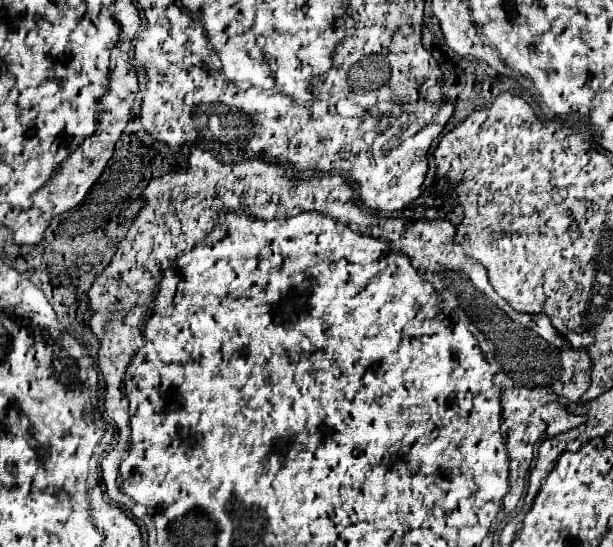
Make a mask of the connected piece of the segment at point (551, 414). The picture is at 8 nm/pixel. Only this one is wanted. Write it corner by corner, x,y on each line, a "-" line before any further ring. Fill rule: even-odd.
558,403
546,405
544,411
542,411
542,419
548,423
548,429
546,429
546,435
548,435
548,437
554,437
554,435
558,435
558,433
576,429
576,427
580,427
582,423
586,423
586,417
584,417
584,415
568,413
568,411
566,411
562,405
558,405

